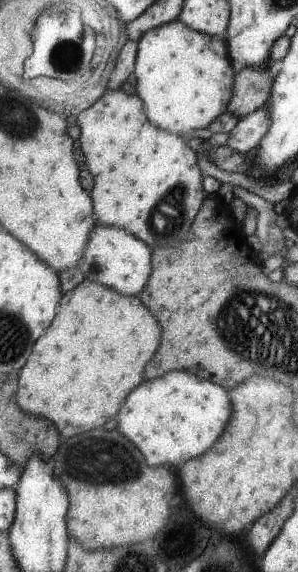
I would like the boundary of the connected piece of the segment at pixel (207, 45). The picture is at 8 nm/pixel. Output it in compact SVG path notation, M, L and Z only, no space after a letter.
M180 19L143 32L138 41L135 58L136 93L145 104L150 122L162 130L183 136L194 130L208 128L209 124L227 110L233 95L235 81L232 62L223 37L208 36L187 27Z

